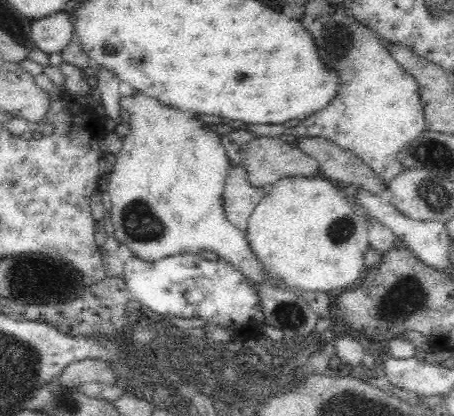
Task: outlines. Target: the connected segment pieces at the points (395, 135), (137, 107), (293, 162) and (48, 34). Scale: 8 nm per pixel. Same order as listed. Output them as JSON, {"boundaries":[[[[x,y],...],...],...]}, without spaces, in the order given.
{"boundaries":[[[[338,7],[334,14],[317,17],[310,24],[312,26],[308,30],[318,46],[320,60],[334,73],[338,73],[338,92],[334,94],[330,104],[326,104],[320,112],[314,112],[306,120],[302,120],[296,128],[290,128],[286,132],[295,137],[312,136],[331,140],[340,148],[360,157],[360,160],[376,173],[382,185],[388,186],[394,177],[408,169],[399,161],[398,155],[401,150],[416,140],[419,134],[428,130],[418,83],[391,58],[391,54],[382,45],[382,40],[375,30],[364,26],[344,8]]],[[[124,88],[120,104],[121,110],[128,110],[132,117],[129,133],[123,138],[121,149],[116,154],[117,161],[110,171],[108,184],[111,195],[110,218],[118,246],[125,245],[134,257],[146,262],[174,255],[200,255],[203,251],[210,250],[251,281],[279,286],[266,275],[262,263],[252,253],[245,231],[232,226],[225,215],[223,195],[231,164],[224,145],[220,142],[220,135],[208,131],[202,121],[196,120],[194,114],[174,110],[138,91]]],[[[256,137],[250,139],[241,146],[241,166],[248,171],[248,178],[252,186],[264,188],[269,184],[273,185],[284,177],[314,177],[320,175],[318,161],[300,148],[296,144],[286,143],[279,137]]],[[[65,10],[34,19],[30,37],[38,50],[47,55],[60,53],[74,36],[70,15]]]]}

